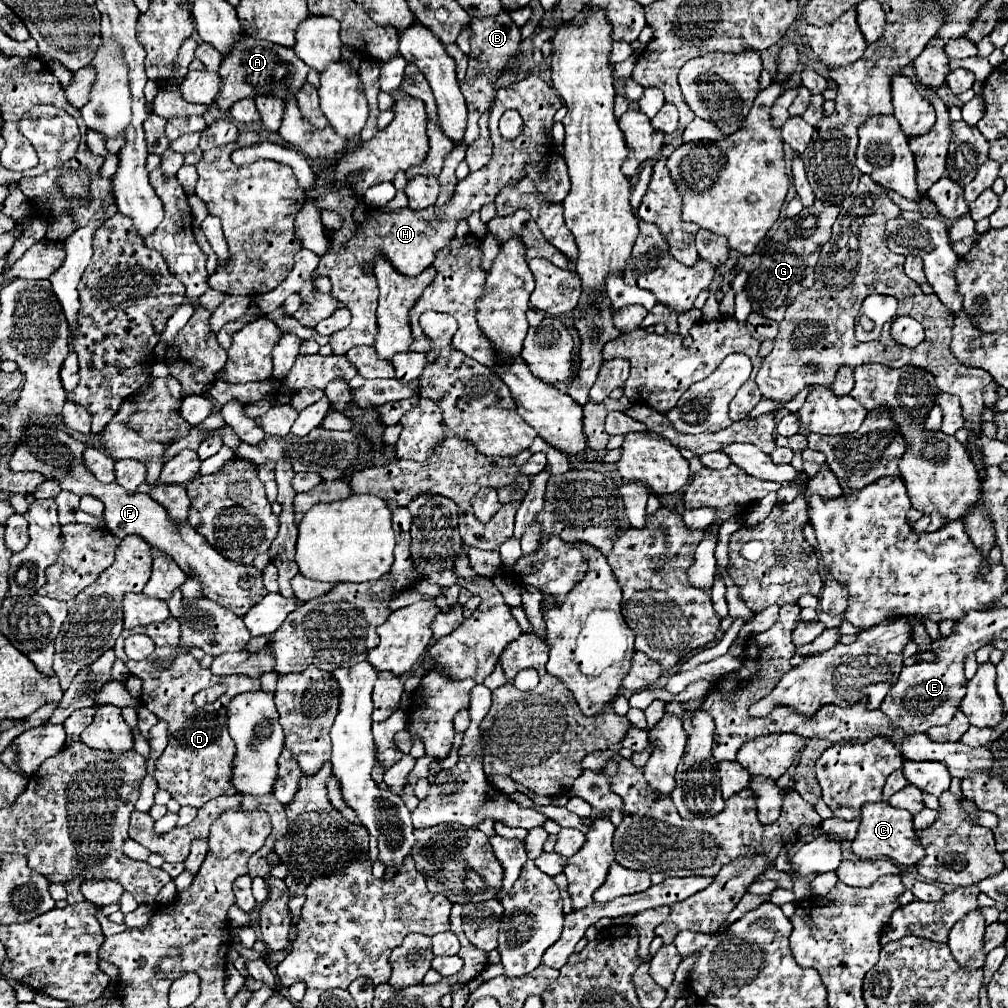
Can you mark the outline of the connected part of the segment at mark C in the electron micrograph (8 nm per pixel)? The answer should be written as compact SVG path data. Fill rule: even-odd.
M887 801L865 803L865 807L861 809L861 825L859 825L855 841L851 843L851 851L859 859L889 857L901 865L915 865L925 855L923 847L917 843L917 837L915 837L913 815L905 809L895 809Z

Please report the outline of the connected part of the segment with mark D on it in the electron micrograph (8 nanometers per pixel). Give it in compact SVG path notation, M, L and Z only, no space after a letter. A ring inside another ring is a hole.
M169 617L163 623L153 623L149 627L135 627L133 631L123 631L117 637L117 643L113 647L115 655L131 665L131 675L137 675L141 679L155 681L155 685L161 687L143 687L141 701L143 705L157 715L159 721L165 721L169 725L169 745L163 751L163 755L157 759L157 771L155 779L159 783L159 789L165 789L171 793L173 799L177 799L181 805L191 807L203 807L207 801L221 797L221 795L235 795L233 785L229 783L229 771L233 767L233 739L227 731L227 705L229 701L247 691L259 691L261 689L260 679L250 678L245 675L231 675L222 677L222 684L227 685L227 691L205 707L195 707L193 695L201 689L205 689L215 682L215 678L209 668L202 668L190 652L177 655L181 639L181 627L175 617ZM131 633L143 633L149 635L155 641L155 651L152 655L171 659L168 669L143 669L143 663L129 661L123 651L123 641ZM176 655L176 656L175 656Z

